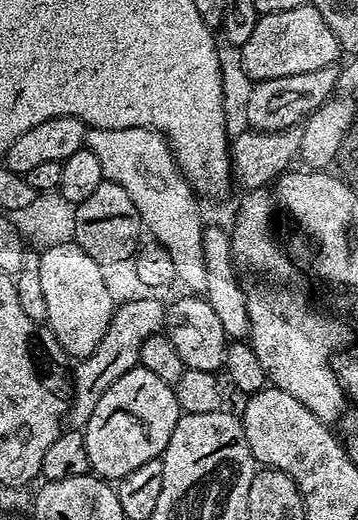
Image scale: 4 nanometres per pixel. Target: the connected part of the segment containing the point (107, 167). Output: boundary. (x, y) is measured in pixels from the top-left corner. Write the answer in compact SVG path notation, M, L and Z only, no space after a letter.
M88 128L85 148L97 155L104 181L112 181L125 189L139 212L142 228L151 232L156 242L169 251L178 284L195 295L207 292L205 285L205 220L199 214L196 194L184 177L163 134L152 129Z

